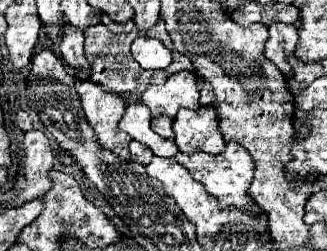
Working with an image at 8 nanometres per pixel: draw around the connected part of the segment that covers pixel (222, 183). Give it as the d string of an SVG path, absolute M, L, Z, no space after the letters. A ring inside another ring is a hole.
M228 142L226 150L220 154L196 152L196 154L178 154L176 162L180 162L192 178L202 182L206 190L218 198L220 208L256 208L254 200L248 196L248 186L252 184L252 158L250 154L236 142Z

